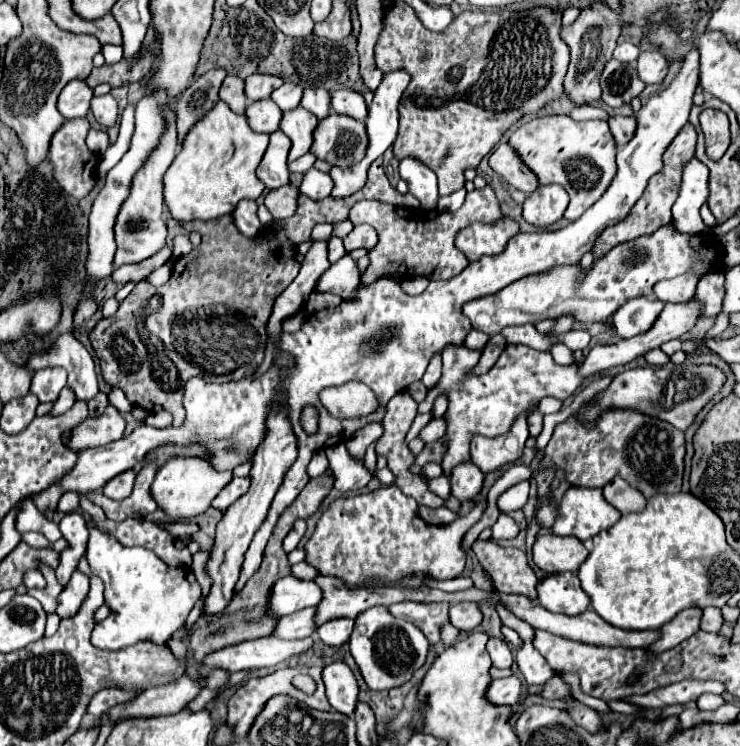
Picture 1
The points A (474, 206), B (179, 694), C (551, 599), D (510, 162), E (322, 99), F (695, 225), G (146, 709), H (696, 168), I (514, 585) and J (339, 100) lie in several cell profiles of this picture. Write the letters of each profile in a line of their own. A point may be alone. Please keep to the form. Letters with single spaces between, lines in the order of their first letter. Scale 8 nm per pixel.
A
B G
C
D
E
F H
I
J

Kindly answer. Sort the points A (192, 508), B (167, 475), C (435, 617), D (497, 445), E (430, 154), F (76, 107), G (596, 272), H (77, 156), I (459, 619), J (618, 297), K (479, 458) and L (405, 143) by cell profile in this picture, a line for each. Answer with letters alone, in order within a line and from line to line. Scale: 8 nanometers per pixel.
A B
C
D K
E L
F
G J
H
I

